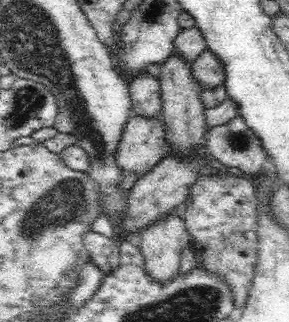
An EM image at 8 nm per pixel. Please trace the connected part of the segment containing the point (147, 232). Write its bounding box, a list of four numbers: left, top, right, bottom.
[140,211,192,282]

